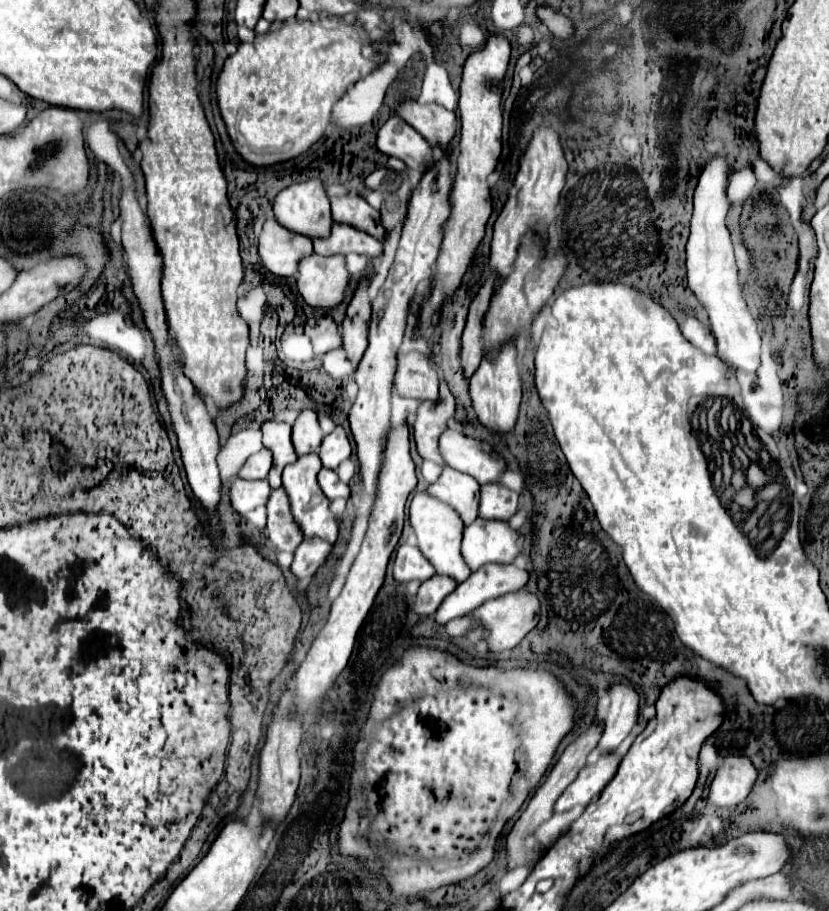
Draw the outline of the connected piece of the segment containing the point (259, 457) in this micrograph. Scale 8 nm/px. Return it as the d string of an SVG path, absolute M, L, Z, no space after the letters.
M261 449L259 453L247 459L247 463L239 471L239 477L241 479L265 479L269 469L271 469L271 455L267 449Z

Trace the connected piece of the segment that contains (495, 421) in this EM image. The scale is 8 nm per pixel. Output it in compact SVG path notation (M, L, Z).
M511 343L503 345L495 361L485 361L485 359L481 361L477 373L471 377L469 383L469 395L473 401L473 411L477 415L477 421L485 429L495 433L509 433L515 429L517 423L517 413L521 403L521 379L515 357L517 357L515 345Z

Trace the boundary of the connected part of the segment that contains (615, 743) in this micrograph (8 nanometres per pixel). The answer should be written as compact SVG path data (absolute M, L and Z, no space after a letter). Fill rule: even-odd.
M615 685L599 699L595 723L603 725L603 733L597 743L597 749L601 753L613 753L629 735L637 723L637 709L639 695L629 685Z

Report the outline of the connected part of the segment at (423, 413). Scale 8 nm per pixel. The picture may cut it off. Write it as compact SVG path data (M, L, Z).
M441 379L439 383L439 401L421 401L415 423L413 423L413 437L417 443L417 453L423 459L431 459L443 465L443 459L437 451L437 439L447 425L447 419L455 413L455 399L447 389L447 381Z

